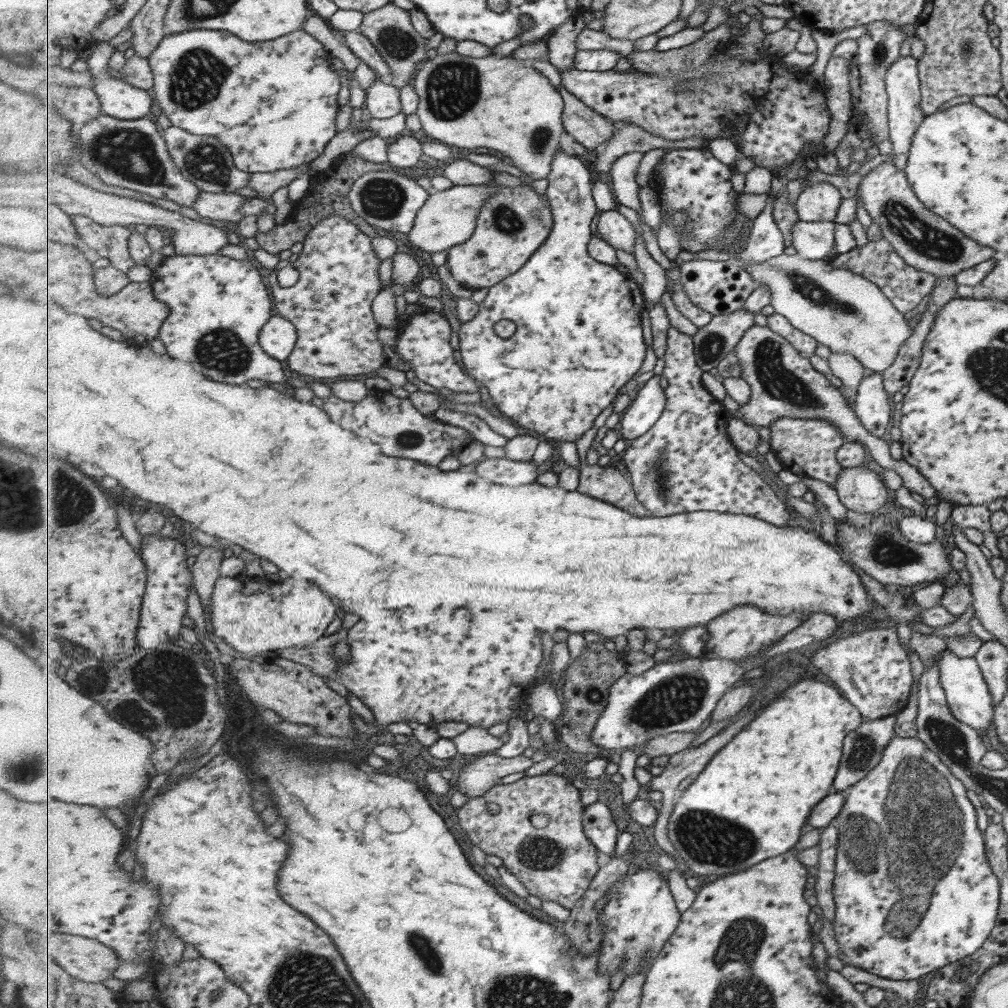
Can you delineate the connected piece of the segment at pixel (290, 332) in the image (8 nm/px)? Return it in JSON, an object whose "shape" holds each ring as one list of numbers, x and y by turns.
{"shape":[[274,314,269,319,260,334,260,343,265,352,279,361,288,361,292,352,296,350,297,341,296,324,279,314]]}

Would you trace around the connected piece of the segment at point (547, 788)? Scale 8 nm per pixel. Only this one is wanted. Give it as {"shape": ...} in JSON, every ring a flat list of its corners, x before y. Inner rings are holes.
{"shape":[[547,772,544,775,522,777,509,784,497,784,481,797,469,798,457,810,458,820,472,844,478,846,487,855,495,855,524,885,528,894,542,900,551,900,571,911,576,907,584,892,592,887,599,874,599,851,587,836,583,824,586,806,581,802,581,790,573,786,572,781,564,775],[535,814,547,814,548,825,535,828,531,818]]}

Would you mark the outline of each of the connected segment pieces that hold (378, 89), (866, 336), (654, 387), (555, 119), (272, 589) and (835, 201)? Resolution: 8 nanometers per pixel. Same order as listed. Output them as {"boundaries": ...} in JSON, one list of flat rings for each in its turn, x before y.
{"boundaries":[[[378,77,365,96,365,108,373,118,391,118,401,112,401,94,389,82]],[[751,228,748,235,741,238,740,247,733,251,730,260,735,260,747,269,752,278,761,285,767,285,772,292,772,304,777,313,786,316,795,328,801,329,806,335,812,336,818,344,823,344,830,352,850,354,857,359,863,368,881,374,891,366,896,358,899,347,910,338,912,329,900,312,887,300,887,297,865,277,847,270,830,267,823,260,807,260,799,254,776,256,767,262,759,264,744,264,740,260,741,254,750,239]],[[651,378,641,386,633,404,627,408,621,419,622,435,626,441,635,441,652,431,668,407,668,394,661,386,661,378]],[[456,51,445,53,443,55,436,55,431,60,424,60,419,71,416,74,414,87,420,98,420,103,417,109,417,115,421,122,421,127,432,140,457,146,459,148,474,149,474,148,491,148,500,152,505,157,513,161,513,165,521,172,529,176,531,179,541,180,541,178,548,178,552,171,553,159,556,154,561,150,561,136,565,134,566,128,564,125,564,96,559,92,556,85,549,80,540,70,531,66,524,60,517,60,513,57,499,57,497,55,487,55,480,58,471,58,458,54]],[[242,575,220,577,216,582,210,616,212,616,212,630,236,651,247,655,259,652,276,655,277,652,291,647,311,647,321,637,325,637,329,625,336,619,337,605,333,604,333,600,317,584,305,579,288,577,281,583,276,583,264,579,249,579]],[[819,182,804,187,796,200,796,209,804,221,828,220,834,222,839,208,840,195,829,183]]]}

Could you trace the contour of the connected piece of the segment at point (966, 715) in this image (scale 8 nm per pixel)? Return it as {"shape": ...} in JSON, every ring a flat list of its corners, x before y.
{"shape":[[944,648,938,658,938,679,950,713,963,724,985,732,992,723,992,702,987,685,973,657,961,658]]}

